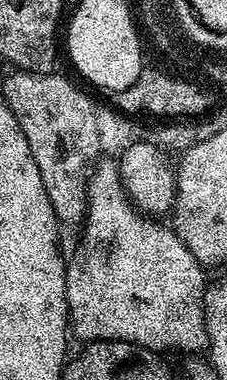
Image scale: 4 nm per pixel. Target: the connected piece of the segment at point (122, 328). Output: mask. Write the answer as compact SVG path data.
M103 160L89 174L88 184L86 186L86 216L84 218L84 230L86 229L86 246L82 249L82 258L79 261L70 261L66 267L66 302L68 303L68 311L70 312L68 321L72 326L72 333L78 337L83 337L83 342L92 341L127 341L133 345L139 345L145 349L155 350L163 355L169 354L169 349L174 353L194 353L190 355L198 355L198 353L207 348L206 324L204 323L204 295L206 294L206 286L208 278L205 277L204 267L192 255L192 251L188 251L188 247L184 247L184 243L178 237L175 237L173 228L166 229L157 220L151 219L149 216L138 212L134 207L133 201L130 200L125 185L122 184L122 177L118 174L117 164L113 160Z

